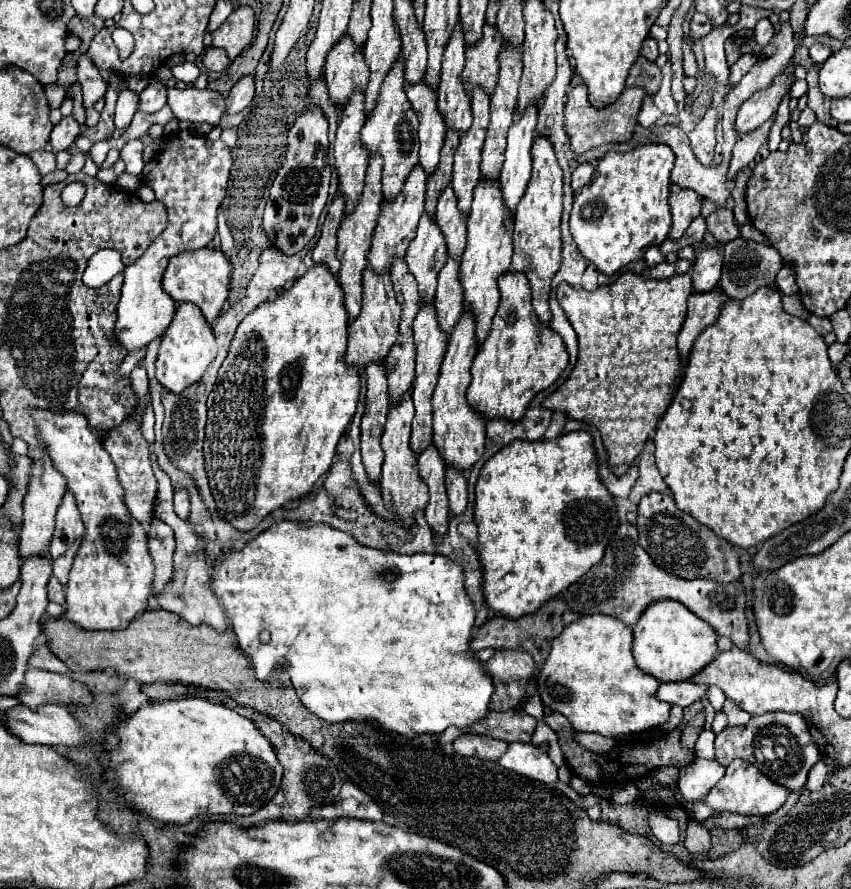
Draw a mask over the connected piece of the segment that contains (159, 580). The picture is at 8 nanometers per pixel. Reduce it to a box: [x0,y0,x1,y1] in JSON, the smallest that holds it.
[149,517,175,591]

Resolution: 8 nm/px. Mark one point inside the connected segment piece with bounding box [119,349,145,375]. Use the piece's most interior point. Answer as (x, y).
(132, 359)

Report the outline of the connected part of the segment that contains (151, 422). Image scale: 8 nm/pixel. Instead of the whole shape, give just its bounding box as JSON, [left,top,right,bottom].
[143,398,155,443]

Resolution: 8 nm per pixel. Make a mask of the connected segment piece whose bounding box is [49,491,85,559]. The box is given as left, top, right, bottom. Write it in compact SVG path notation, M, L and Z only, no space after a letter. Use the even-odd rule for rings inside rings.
M67 491L63 497L63 503L59 505L59 511L57 511L57 525L55 525L55 533L53 533L51 549L49 549L51 559L57 559L61 553L65 553L65 549L75 539L81 539L83 531L85 531L85 525L77 511L75 497L71 491Z

